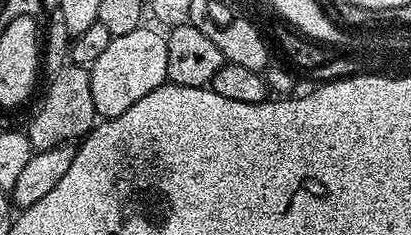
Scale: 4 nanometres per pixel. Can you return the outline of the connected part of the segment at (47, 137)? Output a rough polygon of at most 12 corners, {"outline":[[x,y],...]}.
{"outline":[[89,71],[51,78],[28,135],[35,150],[81,141],[96,123]]}

